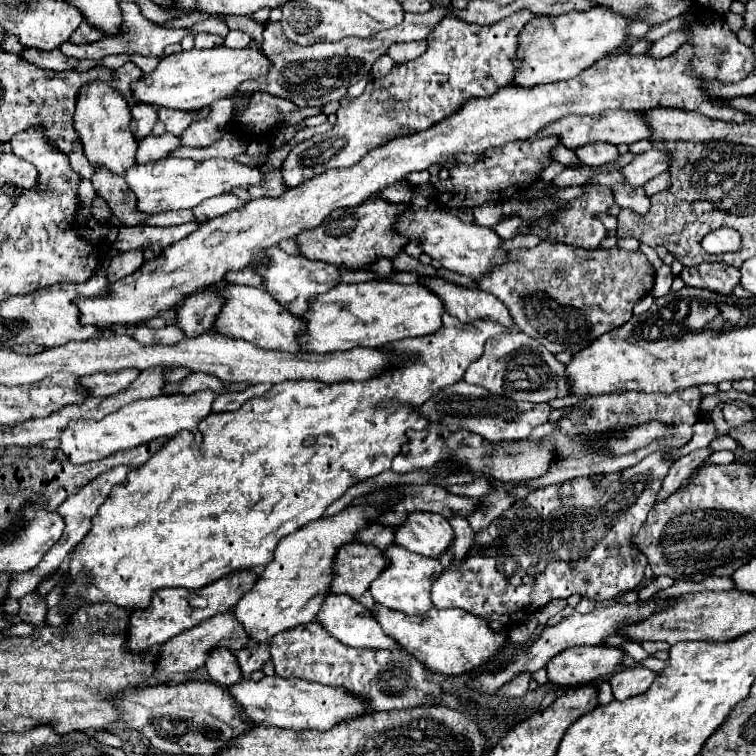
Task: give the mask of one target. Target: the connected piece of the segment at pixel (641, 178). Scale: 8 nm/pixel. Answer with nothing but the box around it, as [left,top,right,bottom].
[623,148,671,186]

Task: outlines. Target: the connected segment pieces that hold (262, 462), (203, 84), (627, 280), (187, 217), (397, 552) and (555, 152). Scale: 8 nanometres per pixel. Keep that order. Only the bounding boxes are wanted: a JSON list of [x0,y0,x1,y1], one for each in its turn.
[[67,312,507,614],[131,46,267,112],[477,242,655,352],[145,210,193,226],[371,544,441,616],[551,144,580,166]]

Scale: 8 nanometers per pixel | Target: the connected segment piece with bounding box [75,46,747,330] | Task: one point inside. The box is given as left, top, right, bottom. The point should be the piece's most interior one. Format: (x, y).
(624, 82)

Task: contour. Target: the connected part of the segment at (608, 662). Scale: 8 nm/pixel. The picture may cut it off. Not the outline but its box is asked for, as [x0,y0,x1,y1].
[545,646,625,686]

